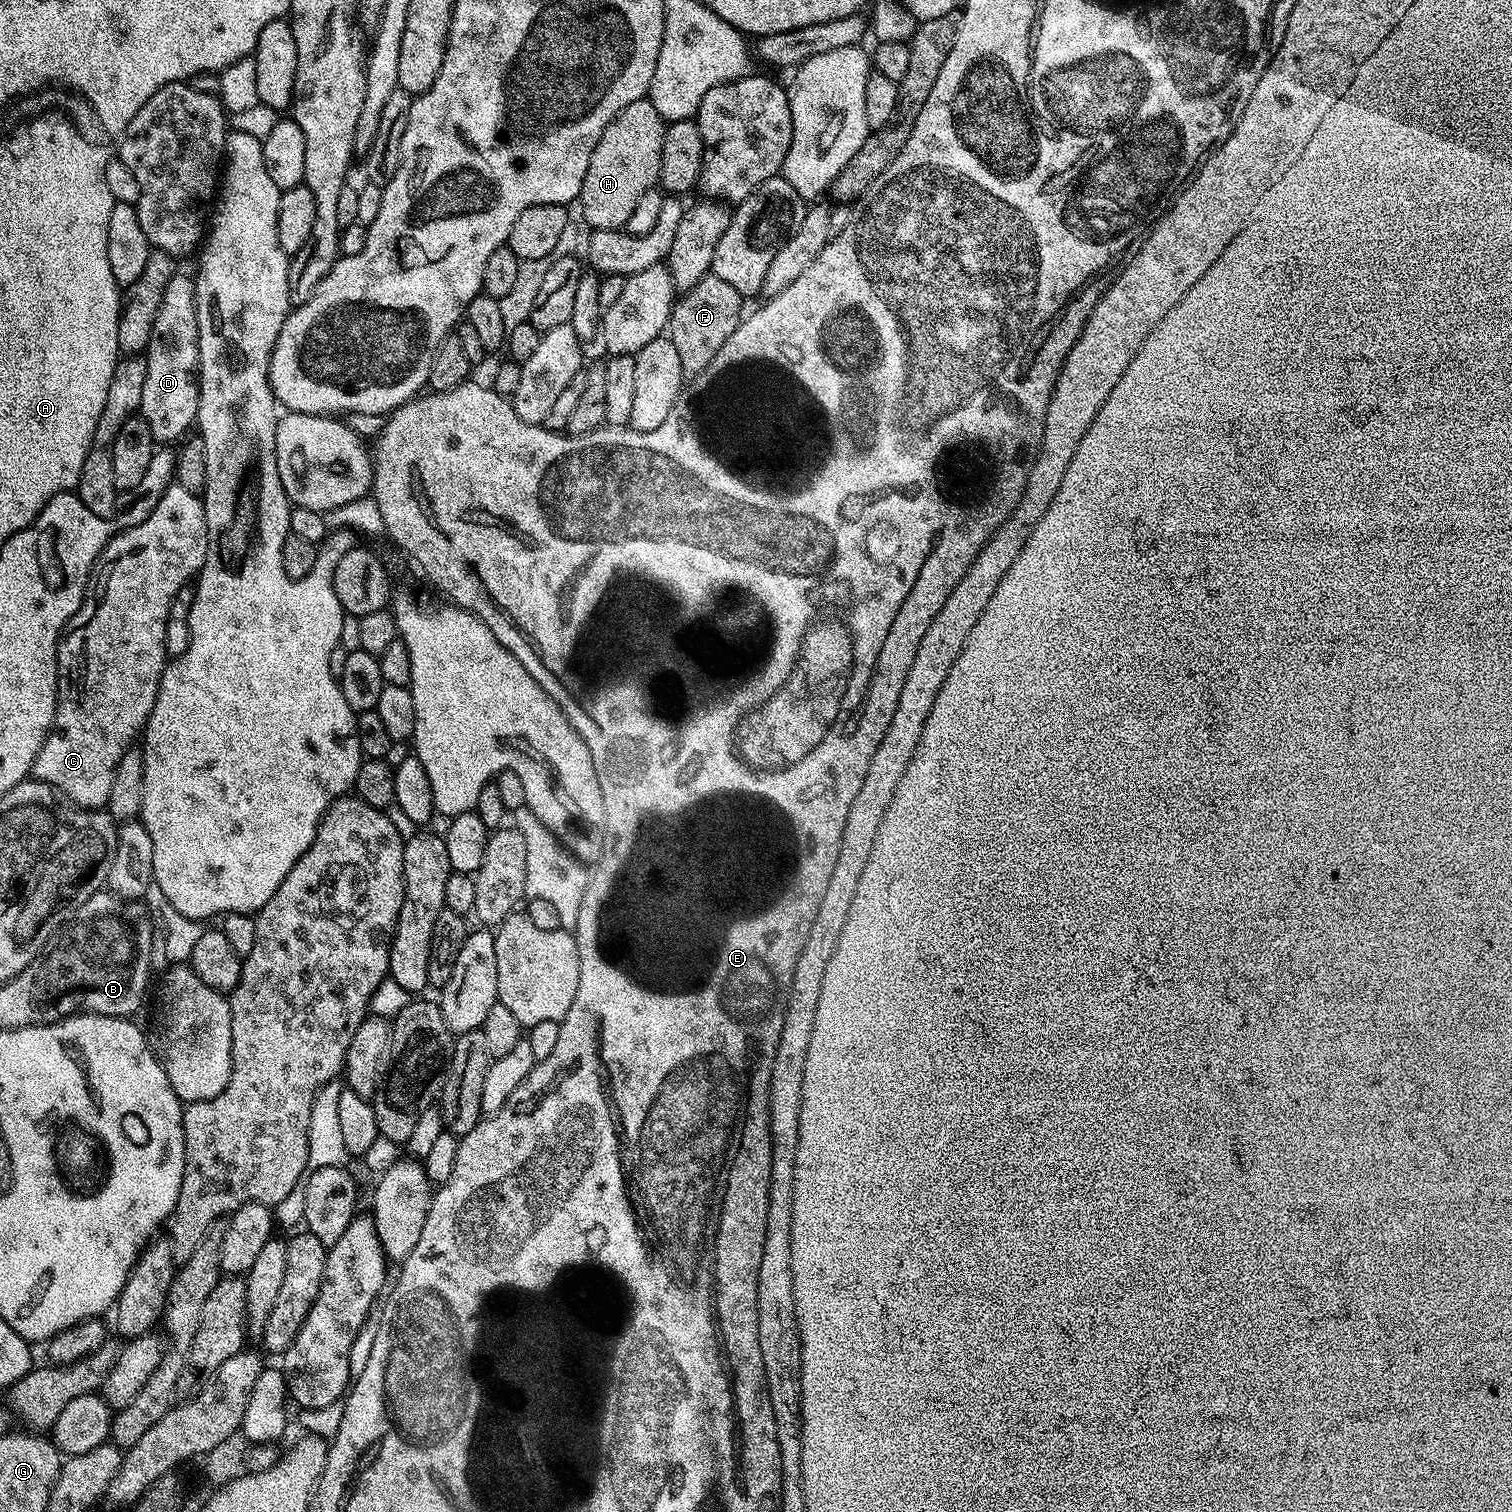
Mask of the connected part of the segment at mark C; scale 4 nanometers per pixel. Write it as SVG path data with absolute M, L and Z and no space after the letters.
M174 482L168 487L166 494L162 494L158 506L154 506L154 510L150 514L150 518L146 518L146 522L138 522L138 526L125 528L113 535L111 542L104 547L104 553L99 559L98 572L101 572L101 576L97 575L91 581L90 594L85 595L84 603L68 619L68 625L60 633L60 641L56 643L56 713L52 719L52 729L42 742L42 750L38 750L38 754L34 758L31 775L35 779L54 786L57 792L63 794L80 808L100 810L107 805L110 798L110 785L114 782L114 770L118 766L118 758L122 758L122 754L126 754L126 750L133 747L135 740L132 739L135 736L137 739L143 733L144 725L148 723L148 716L154 710L154 702L158 694L160 679L164 673L164 666L169 659L166 650L166 622L170 614L170 606L180 587L200 575L200 568L204 564L207 549L208 523L204 513L204 501L197 493L186 490L186 486Z

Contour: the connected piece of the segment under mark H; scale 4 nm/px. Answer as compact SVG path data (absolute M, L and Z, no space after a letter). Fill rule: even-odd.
M647 98L630 102L630 106L606 126L602 138L598 138L598 146L594 146L594 154L590 154L590 166L586 166L586 178L582 178L578 197L580 216L589 224L589 229L601 232L623 229L638 198L642 198L646 190L657 187L665 127L666 122Z

